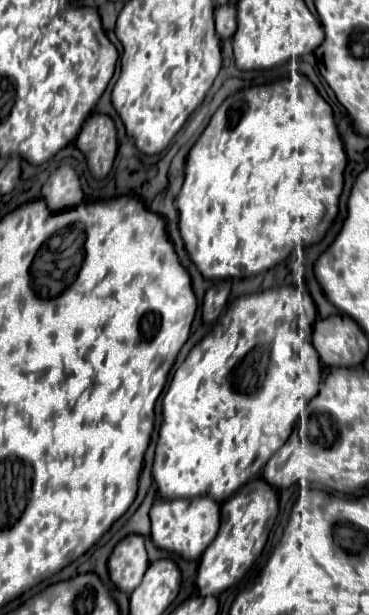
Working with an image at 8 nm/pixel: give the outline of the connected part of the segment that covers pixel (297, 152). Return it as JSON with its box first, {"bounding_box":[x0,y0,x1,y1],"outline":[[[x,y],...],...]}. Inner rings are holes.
{"bounding_box":[175,75,347,279],"outline":[[[293,75],[291,79],[281,79],[271,85],[251,87],[247,93],[235,93],[233,97],[227,97],[225,103],[211,117],[207,129],[201,133],[193,149],[189,151],[187,165],[185,165],[185,181],[175,199],[175,205],[179,209],[179,231],[191,261],[197,265],[197,269],[205,279],[247,279],[283,263],[295,251],[295,247],[309,247],[313,243],[319,243],[339,213],[345,165],[347,165],[347,157],[343,151],[343,141],[337,131],[337,125],[333,121],[333,111],[307,77]]]}

